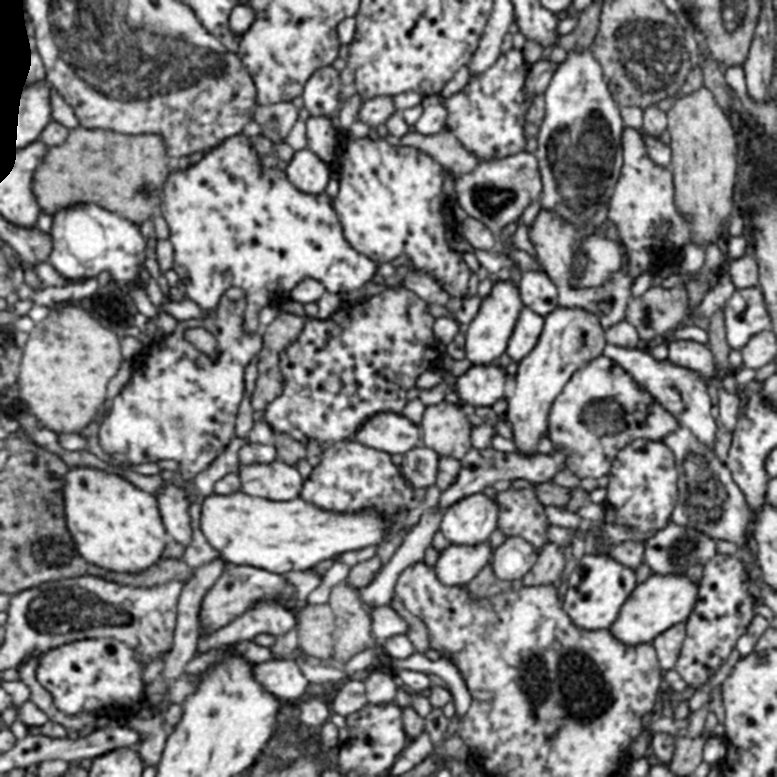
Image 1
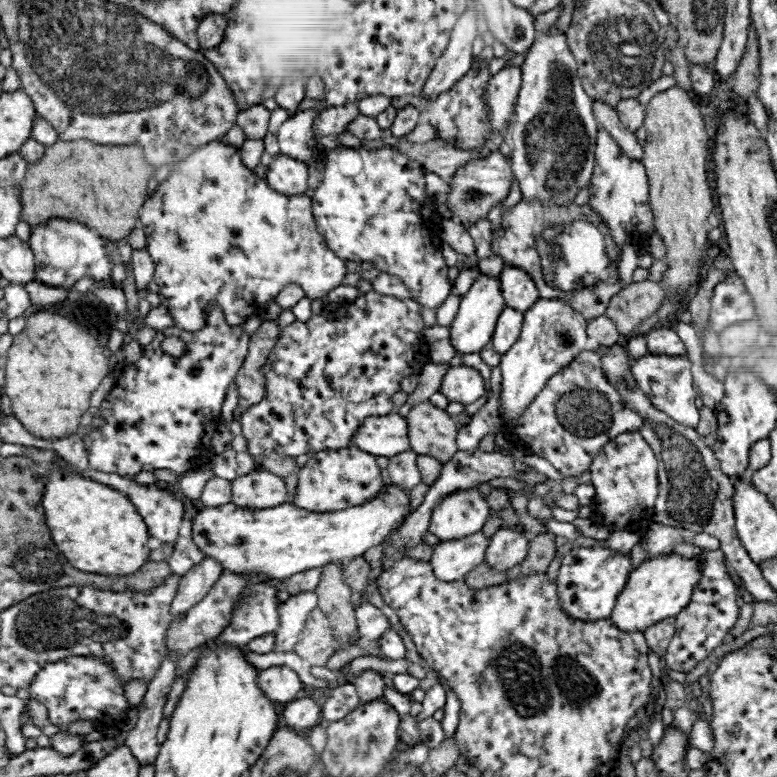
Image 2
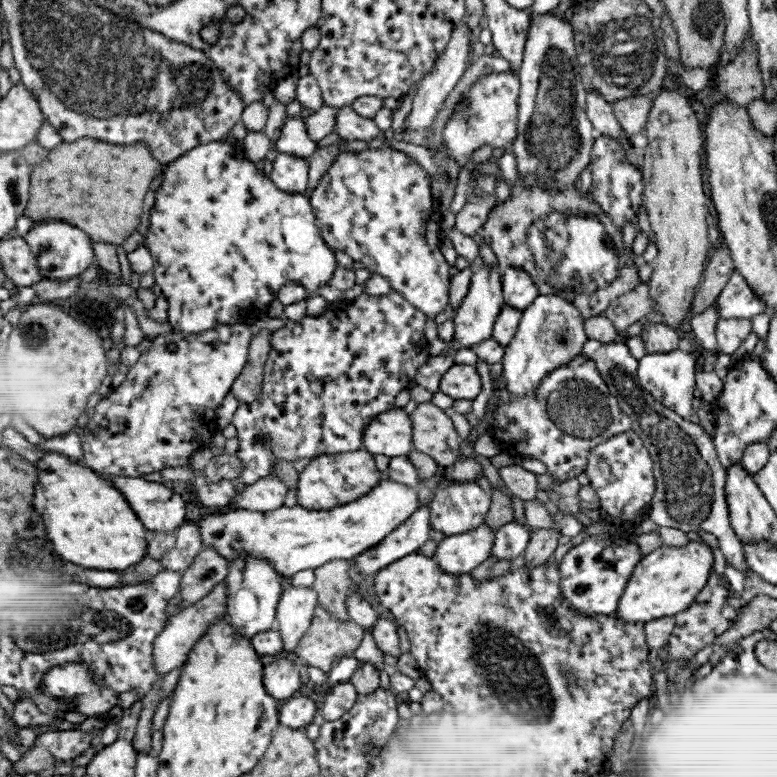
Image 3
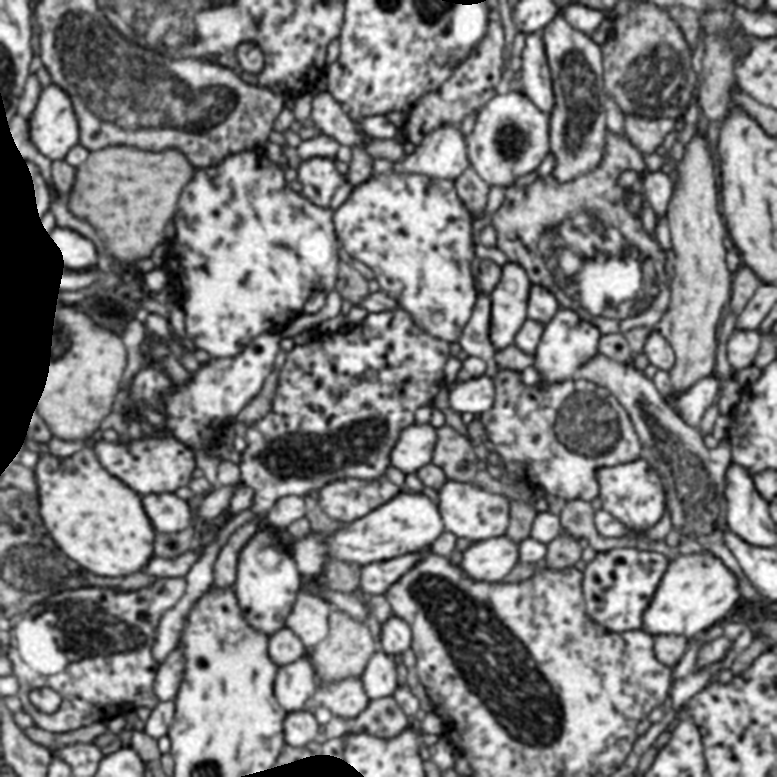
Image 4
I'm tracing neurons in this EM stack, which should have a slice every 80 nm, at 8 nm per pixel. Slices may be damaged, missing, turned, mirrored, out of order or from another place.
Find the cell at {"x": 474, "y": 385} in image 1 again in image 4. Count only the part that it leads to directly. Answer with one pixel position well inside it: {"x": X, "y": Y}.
{"x": 474, "y": 396}

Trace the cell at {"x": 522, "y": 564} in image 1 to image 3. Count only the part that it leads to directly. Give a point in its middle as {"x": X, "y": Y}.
{"x": 509, "y": 542}

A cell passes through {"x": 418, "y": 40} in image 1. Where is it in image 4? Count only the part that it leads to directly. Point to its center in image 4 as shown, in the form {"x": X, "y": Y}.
{"x": 417, "y": 16}

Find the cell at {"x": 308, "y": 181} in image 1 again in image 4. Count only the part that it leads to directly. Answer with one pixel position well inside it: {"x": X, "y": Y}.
{"x": 319, "y": 178}

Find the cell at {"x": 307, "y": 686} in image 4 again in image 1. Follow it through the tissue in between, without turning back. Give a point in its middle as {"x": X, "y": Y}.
{"x": 285, "y": 679}

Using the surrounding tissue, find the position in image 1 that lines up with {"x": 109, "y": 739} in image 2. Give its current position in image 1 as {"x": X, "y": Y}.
{"x": 114, "y": 727}

